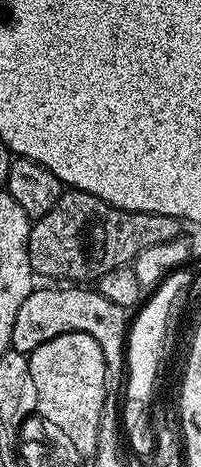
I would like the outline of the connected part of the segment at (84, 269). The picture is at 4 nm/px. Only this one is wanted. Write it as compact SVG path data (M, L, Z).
M79 189L63 191L56 207L48 215L37 218L31 224L28 239L28 259L39 278L51 277L54 283L96 283L108 271L121 265L129 265L142 249L156 247L160 243L179 240L183 236L183 222L177 217L156 215L155 213L129 213L126 209L117 209L101 201L96 195Z

